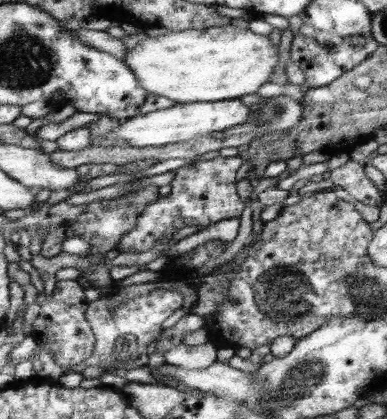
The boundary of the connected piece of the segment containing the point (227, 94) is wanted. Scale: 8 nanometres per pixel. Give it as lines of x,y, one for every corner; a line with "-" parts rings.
230,23
222,27
170,31
166,35
148,37
141,44
129,49
124,60
150,95
164,96
175,103
209,103
257,94
260,87
270,81
270,75
280,61
278,56
278,44
269,35
258,35
248,27
238,27

